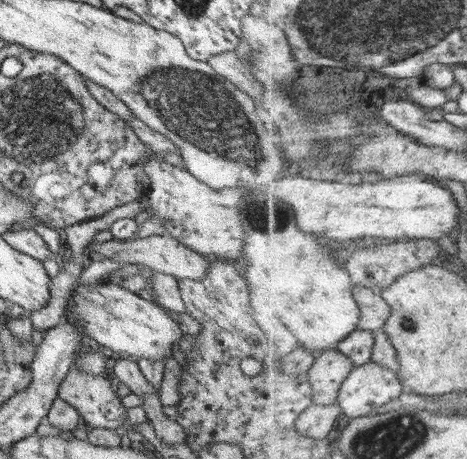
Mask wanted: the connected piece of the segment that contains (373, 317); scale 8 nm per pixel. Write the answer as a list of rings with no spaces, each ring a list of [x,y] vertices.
[[[356,287],[354,297],[362,312],[359,328],[375,333],[383,330],[392,314],[392,309],[382,294],[376,293],[370,288]]]

